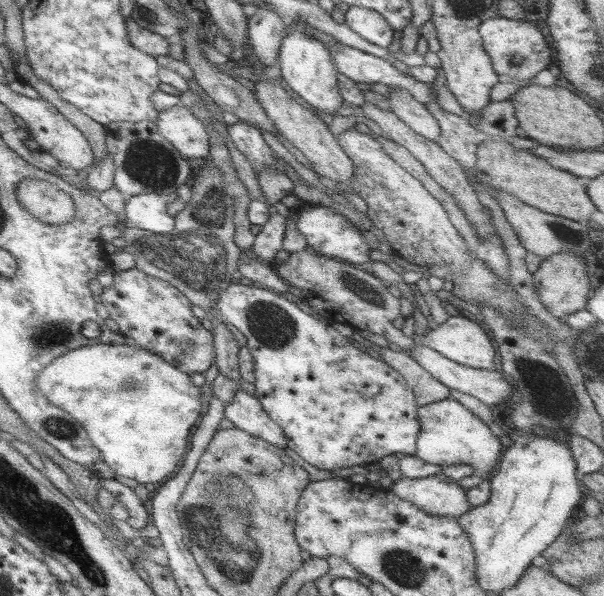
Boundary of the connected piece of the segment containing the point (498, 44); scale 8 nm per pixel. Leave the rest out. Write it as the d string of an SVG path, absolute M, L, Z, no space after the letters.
M492 17L483 20L478 28L486 53L491 57L493 68L502 80L520 83L531 80L551 62L551 47L539 28L531 22Z

